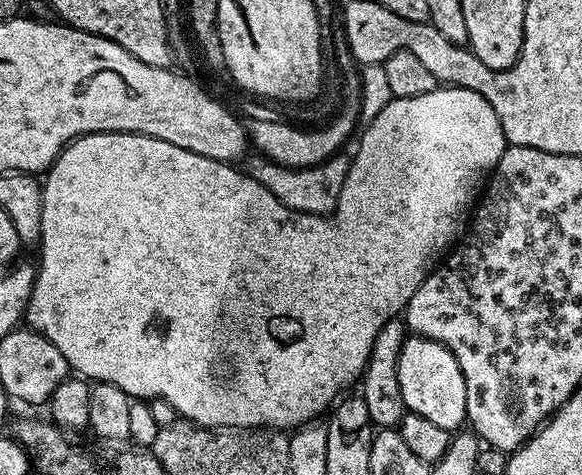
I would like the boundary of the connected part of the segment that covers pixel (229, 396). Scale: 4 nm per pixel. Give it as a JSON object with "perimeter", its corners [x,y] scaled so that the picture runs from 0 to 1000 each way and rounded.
{"perimeter":[[[759,181],[713,206],[675,204],[660,232],[636,253],[629,267],[632,269],[622,282],[622,301],[615,307],[615,326],[608,324],[601,343],[601,360],[591,383],[589,402],[584,404],[582,425],[565,455],[497,442],[493,434],[481,429],[481,421],[474,421],[474,413],[467,413],[467,404],[460,404],[460,396],[454,396],[442,379],[414,356],[404,354],[397,343],[373,341],[357,328],[337,328],[337,320],[302,312],[302,303],[289,303],[282,295],[268,295],[261,286],[247,286],[246,282],[146,282],[141,291],[127,293],[76,366],[76,381],[72,383],[72,507],[69,512],[72,562],[69,558],[64,562],[58,581],[55,623],[41,672],[43,684],[69,707],[89,716],[89,724],[96,724],[96,735],[108,745],[110,758],[117,758],[120,777],[129,789],[139,792],[156,806],[199,808],[199,817],[206,817],[227,842],[263,842],[266,838],[282,842],[289,851],[296,851],[296,859],[306,869],[308,882],[332,888],[335,897],[400,901],[404,905],[462,901],[498,909],[507,901],[538,891],[545,882],[540,880],[545,872],[557,869],[555,874],[558,874],[576,853],[582,832],[595,825],[586,825],[586,821],[598,819],[608,802],[610,811],[624,794],[629,768],[634,766],[641,724],[644,724],[648,707],[653,705],[653,695],[668,676],[682,672],[696,655],[701,632],[708,632],[715,606],[722,606],[722,598],[739,579],[741,568],[747,566],[765,545],[775,520],[799,495],[804,469],[811,459],[811,436],[823,423],[842,368],[849,364],[852,345],[859,337],[859,328],[866,328],[873,305],[866,286],[866,269],[859,269],[859,253],[854,248],[852,236],[845,236],[845,219],[838,219],[838,211],[832,211],[832,202],[825,202],[825,194],[811,194],[796,181]]]}

